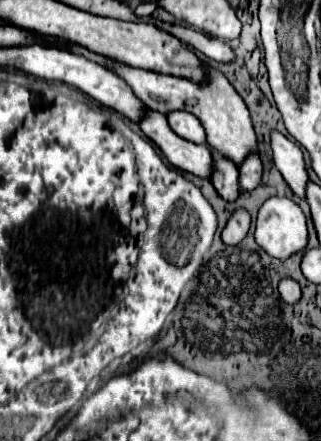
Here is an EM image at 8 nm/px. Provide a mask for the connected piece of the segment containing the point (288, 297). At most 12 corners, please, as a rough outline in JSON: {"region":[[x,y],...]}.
{"region":[[289,278],[279,282],[283,302],[301,300],[301,288]]}

